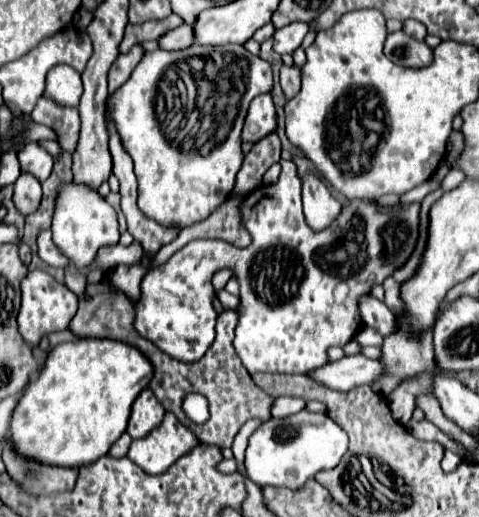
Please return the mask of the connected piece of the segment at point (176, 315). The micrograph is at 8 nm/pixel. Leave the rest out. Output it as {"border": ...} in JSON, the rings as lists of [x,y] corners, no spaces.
{"border":[[[280,161],[280,165],[280,179],[274,185],[262,185],[262,191],[260,187],[256,187],[244,197],[240,205],[242,225],[252,237],[252,243],[248,247],[240,249],[222,239],[196,239],[177,251],[166,263],[152,267],[144,275],[144,281],[140,285],[140,299],[134,303],[134,329],[142,337],[152,341],[160,351],[186,363],[204,357],[216,335],[216,291],[212,287],[212,275],[220,269],[232,269],[234,277],[240,283],[240,305],[236,307],[238,325],[234,329],[232,343],[244,367],[250,373],[306,373],[308,369],[328,363],[328,347],[346,345],[358,331],[362,321],[356,313],[356,297],[360,297],[360,293],[370,293],[372,285],[382,283],[410,257],[418,237],[420,203],[408,203],[404,207],[398,205],[394,207],[394,213],[388,215],[384,209],[376,207],[374,201],[356,201],[354,221],[348,221],[352,217],[346,217],[352,213],[342,213],[344,217],[338,217],[336,221],[338,227],[332,225],[324,231],[312,231],[302,215],[302,181],[296,165],[292,161]]]}

